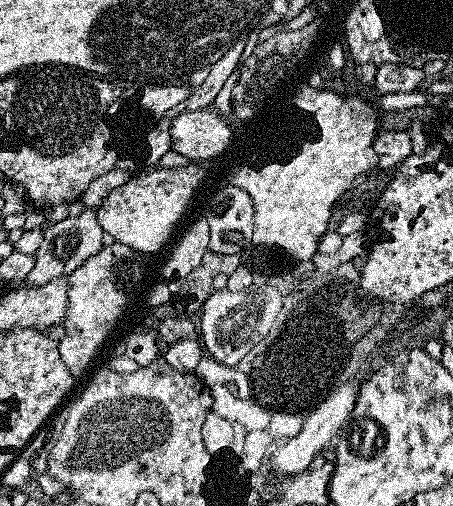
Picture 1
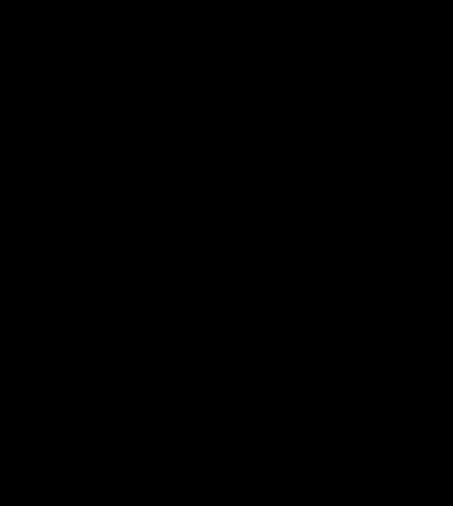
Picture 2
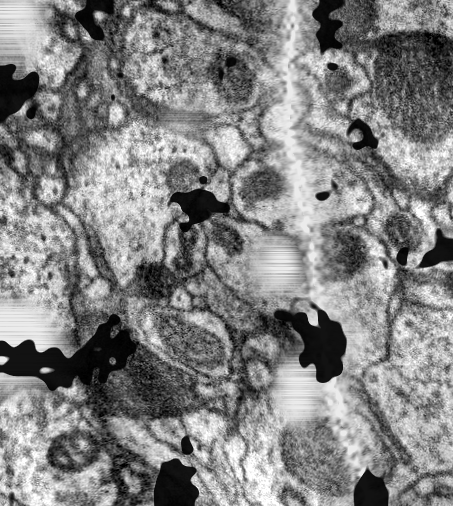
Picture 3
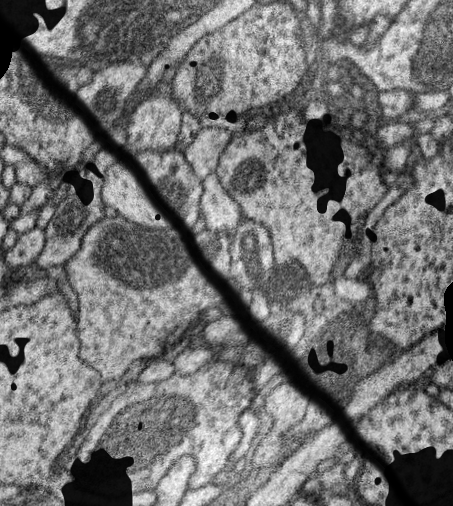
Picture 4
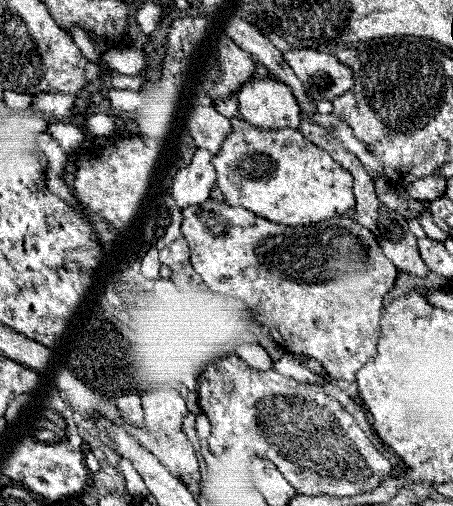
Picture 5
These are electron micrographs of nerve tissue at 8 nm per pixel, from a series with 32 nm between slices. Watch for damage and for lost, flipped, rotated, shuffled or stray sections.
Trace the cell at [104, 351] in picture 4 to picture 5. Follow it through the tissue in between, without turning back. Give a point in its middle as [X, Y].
[314, 284]

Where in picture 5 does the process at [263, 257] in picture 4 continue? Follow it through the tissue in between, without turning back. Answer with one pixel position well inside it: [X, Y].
[161, 221]

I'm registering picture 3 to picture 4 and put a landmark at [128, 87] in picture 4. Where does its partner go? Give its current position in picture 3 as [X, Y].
[319, 70]

